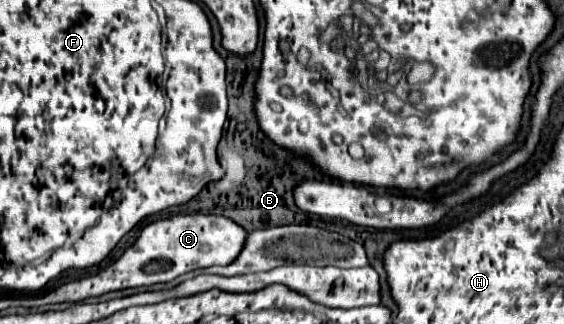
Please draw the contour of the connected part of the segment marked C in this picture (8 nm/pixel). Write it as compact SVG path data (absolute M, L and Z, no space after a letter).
M174 215L168 219L154 221L146 225L136 239L132 247L126 249L126 253L114 261L108 269L76 279L70 283L64 283L46 295L40 295L40 305L52 305L52 303L64 303L64 301L82 301L88 297L98 297L108 291L118 291L126 287L142 287L142 285L154 285L154 283L168 283L184 273L212 267L212 265L226 265L232 263L238 253L242 251L246 231L236 225L234 221L220 217L220 215Z

